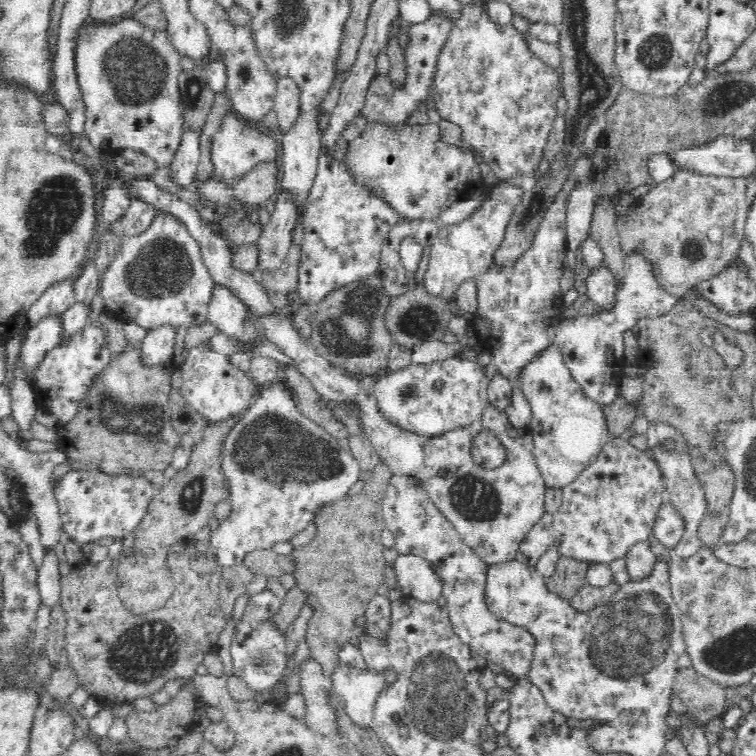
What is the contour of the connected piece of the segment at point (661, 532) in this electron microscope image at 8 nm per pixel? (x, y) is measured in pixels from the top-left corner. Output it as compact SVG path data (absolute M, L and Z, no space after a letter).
M665 502L664 506L660 508L659 515L656 515L655 521L652 532L654 538L665 546L667 551L672 551L684 535L684 519L670 504Z

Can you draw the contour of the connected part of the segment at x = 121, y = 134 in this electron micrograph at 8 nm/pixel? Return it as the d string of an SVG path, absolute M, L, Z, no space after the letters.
M127 17L112 22L86 20L73 33L72 41L76 82L84 101L85 133L90 144L103 154L132 148L153 158L157 168L168 168L183 136L184 108L179 104L177 84L179 75L183 72L180 67L182 57L167 38L167 32L153 30Z

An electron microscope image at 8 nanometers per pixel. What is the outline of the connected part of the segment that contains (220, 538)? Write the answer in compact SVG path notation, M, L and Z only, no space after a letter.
M279 380L271 385L262 386L259 389L259 393L254 398L250 408L244 411L235 420L235 426L232 426L228 430L228 434L221 445L220 450L221 458L221 475L224 477L226 492L229 492L228 500L232 504L231 514L225 521L221 521L218 528L212 531L210 536L209 551L211 551L216 557L217 563L228 568L238 567L242 565L243 559L247 552L252 550L258 550L258 548L268 548L276 542L288 542L290 543L293 537L296 537L301 531L303 531L312 520L312 512L316 511L324 505L332 504L335 500L342 499L344 495L349 492L349 489L360 479L361 469L357 461L354 459L354 455L349 448L345 448L338 445L338 440L332 436L329 432L326 432L324 428L310 421L303 412L300 412L296 401L290 390L286 385Z

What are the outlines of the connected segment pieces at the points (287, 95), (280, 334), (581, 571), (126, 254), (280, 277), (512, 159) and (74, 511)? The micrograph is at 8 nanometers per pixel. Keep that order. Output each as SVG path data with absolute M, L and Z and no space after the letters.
M291 76L276 77L277 93L274 110L278 117L277 135L284 135L293 127L301 113L300 87Z
M285 309L269 317L254 317L253 320L270 341L276 343L286 356L294 359L294 368L312 383L323 401L348 411L356 418L376 454L394 475L418 480L431 501L451 522L460 539L486 564L516 559L520 543L545 512L546 487L532 454L532 433L528 427L514 428L508 417L498 411L500 426L504 426L502 441L507 454L506 462L496 470L483 470L474 463L470 444L484 426L488 428L488 418L480 418L466 427L432 437L400 428L394 420L389 420L380 412L373 393L375 382L370 379L358 380L332 366L330 361L316 352L308 339L302 339L296 333L296 327L292 325Z
M560 557L552 576L546 577L547 587L564 600L572 598L572 594L586 584L585 576L590 563Z
M158 210L148 228L138 236L123 237L108 272L99 278L100 296L105 310L123 322L131 320L147 330L160 327L191 327L208 319L208 304L215 284L201 257L199 242L188 232L187 225L172 212Z
M290 245L284 262L274 272L260 280L264 292L278 292L286 294L298 286L298 262L300 262L300 248Z
M464 5L462 18L453 24L445 43L432 94L439 116L462 129L464 142L478 150L490 166L493 182L503 183L510 177L532 175L542 168L546 162L543 149L558 115L556 101L563 96L559 70L550 67L542 55L534 54L514 26L493 22L485 6Z
M70 473L54 481L61 525L75 542L91 544L103 538L121 539L132 533L146 514L155 496L152 484L144 477L110 477L107 473Z

